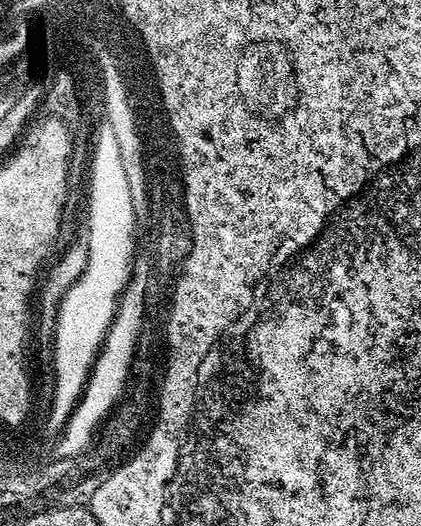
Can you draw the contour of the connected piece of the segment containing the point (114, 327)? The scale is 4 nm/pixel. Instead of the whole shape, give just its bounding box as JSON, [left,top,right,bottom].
[56,284,150,459]

